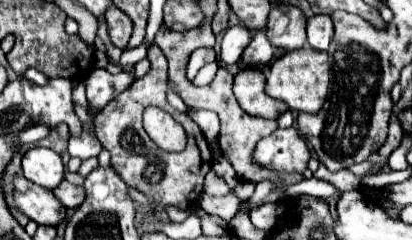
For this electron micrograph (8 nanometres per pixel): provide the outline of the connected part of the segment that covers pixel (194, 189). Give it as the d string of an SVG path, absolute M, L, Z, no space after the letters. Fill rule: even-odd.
M155 43L147 47L147 59L151 61L149 73L145 77L137 79L127 91L123 91L119 97L115 97L111 103L107 103L103 107L103 111L95 117L95 131L97 131L99 143L111 153L111 165L115 167L119 177L127 185L131 185L131 187L143 191L147 197L155 199L159 203L157 217L161 221L169 221L169 217L165 213L165 205L175 205L179 209L187 209L193 201L197 201L203 191L203 179L205 179L207 171L211 169L211 163L207 163L209 149L207 151L203 149L205 137L203 137L199 125L187 113L179 113L165 101L167 59L161 53L161 49L157 49ZM151 105L171 113L173 119L185 127L187 137L189 137L185 151L169 153L169 151L159 149L149 139L147 131L143 129L143 111Z

